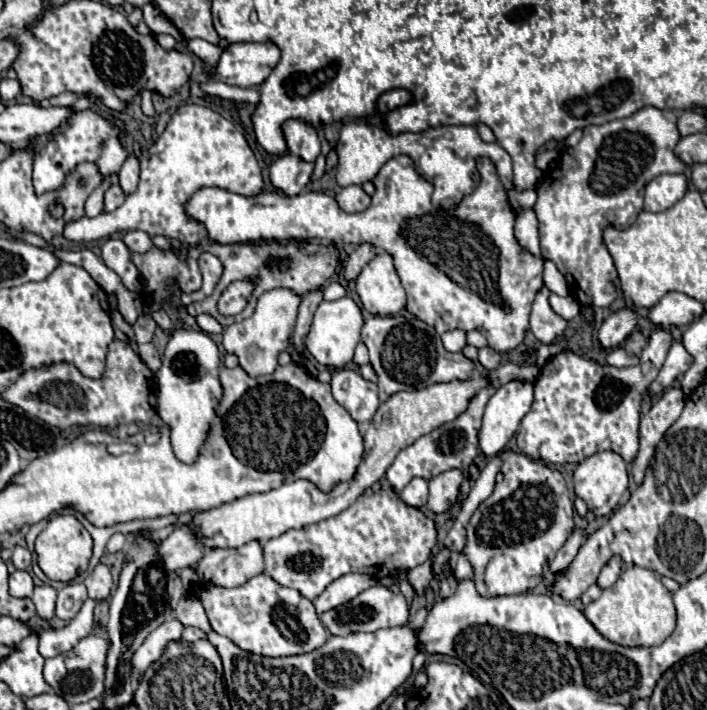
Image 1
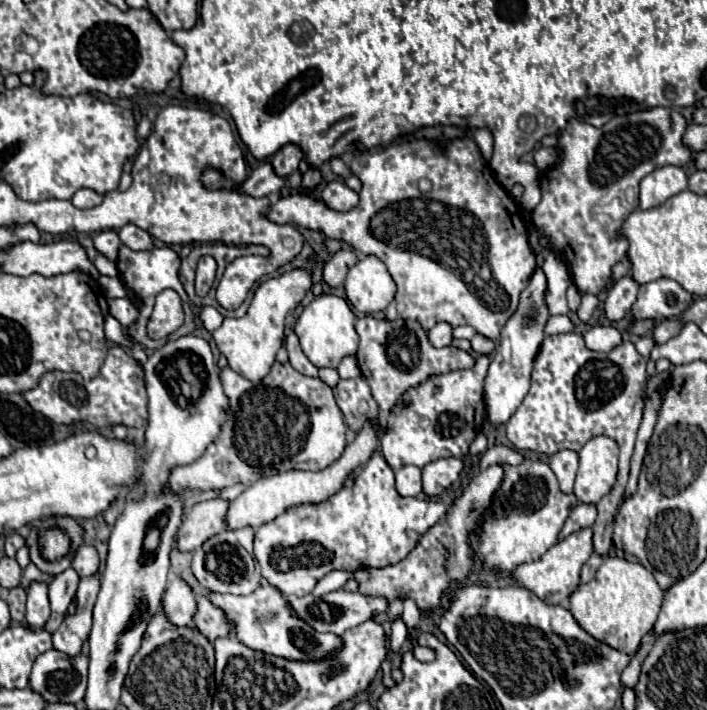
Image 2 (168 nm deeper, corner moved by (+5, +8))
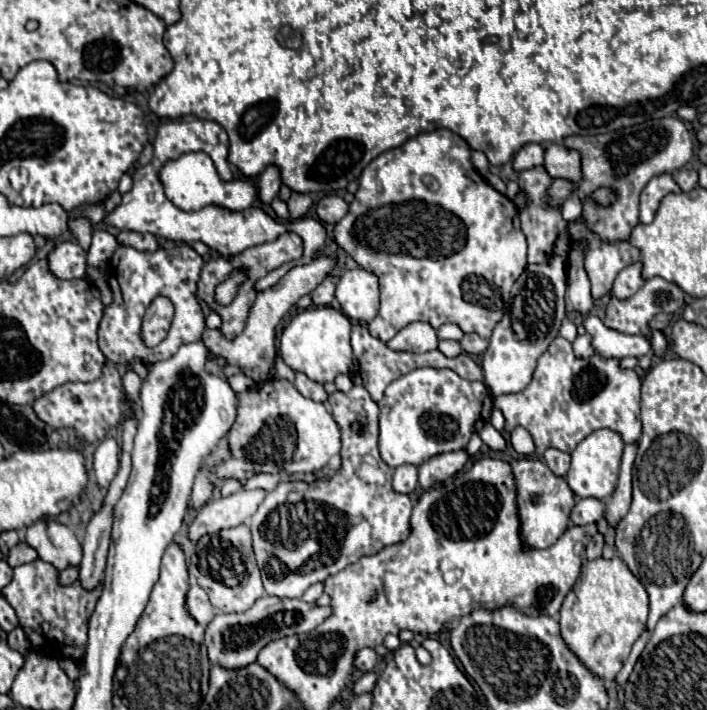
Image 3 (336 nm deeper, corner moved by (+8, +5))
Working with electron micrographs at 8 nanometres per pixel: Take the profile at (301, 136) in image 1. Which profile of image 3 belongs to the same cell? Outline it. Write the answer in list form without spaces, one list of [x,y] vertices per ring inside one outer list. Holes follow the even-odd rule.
[[[276,165],[272,167],[266,167],[258,179],[258,187],[260,187],[260,201],[262,203],[270,203],[278,191],[280,191],[280,169]]]

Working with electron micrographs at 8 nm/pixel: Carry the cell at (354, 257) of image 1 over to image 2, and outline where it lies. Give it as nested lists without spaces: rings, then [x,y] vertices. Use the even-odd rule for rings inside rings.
[[[339,250],[335,256],[331,256],[331,260],[323,266],[323,282],[329,288],[337,288],[345,282],[345,276],[349,272],[349,268],[357,262],[355,252],[351,250]]]

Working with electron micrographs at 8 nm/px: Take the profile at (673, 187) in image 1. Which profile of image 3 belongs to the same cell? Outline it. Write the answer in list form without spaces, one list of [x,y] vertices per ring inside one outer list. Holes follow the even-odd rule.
[[[672,173],[656,175],[648,181],[640,195],[640,223],[652,223],[662,197],[666,197],[668,193],[680,193],[680,187],[674,181]]]

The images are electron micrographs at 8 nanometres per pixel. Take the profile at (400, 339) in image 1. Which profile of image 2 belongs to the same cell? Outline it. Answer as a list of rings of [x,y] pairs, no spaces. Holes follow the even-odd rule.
[[[361,316],[355,322],[355,330],[361,338],[359,350],[355,354],[359,368],[369,382],[373,398],[383,414],[387,414],[399,402],[399,396],[403,396],[407,388],[421,384],[423,380],[427,380],[427,376],[475,366],[475,358],[469,352],[463,352],[453,346],[431,348],[427,332],[411,320],[389,322],[385,318],[377,320],[373,316]]]

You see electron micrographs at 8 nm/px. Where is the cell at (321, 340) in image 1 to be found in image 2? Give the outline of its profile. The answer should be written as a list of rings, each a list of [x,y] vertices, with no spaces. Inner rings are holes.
[[[321,294],[311,304],[305,306],[299,320],[295,322],[295,334],[305,356],[317,368],[337,368],[345,356],[357,352],[359,336],[355,332],[355,314],[351,312],[349,304],[335,296],[335,294]]]

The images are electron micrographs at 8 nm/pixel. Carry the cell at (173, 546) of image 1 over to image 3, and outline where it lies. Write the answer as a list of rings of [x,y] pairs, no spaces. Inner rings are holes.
[[[256,489],[256,491],[238,491],[234,495],[228,495],[226,499],[218,497],[214,501],[208,501],[198,509],[196,517],[188,525],[188,539],[196,543],[206,533],[212,535],[216,531],[244,523],[248,517],[256,513],[264,497],[266,493]]]

